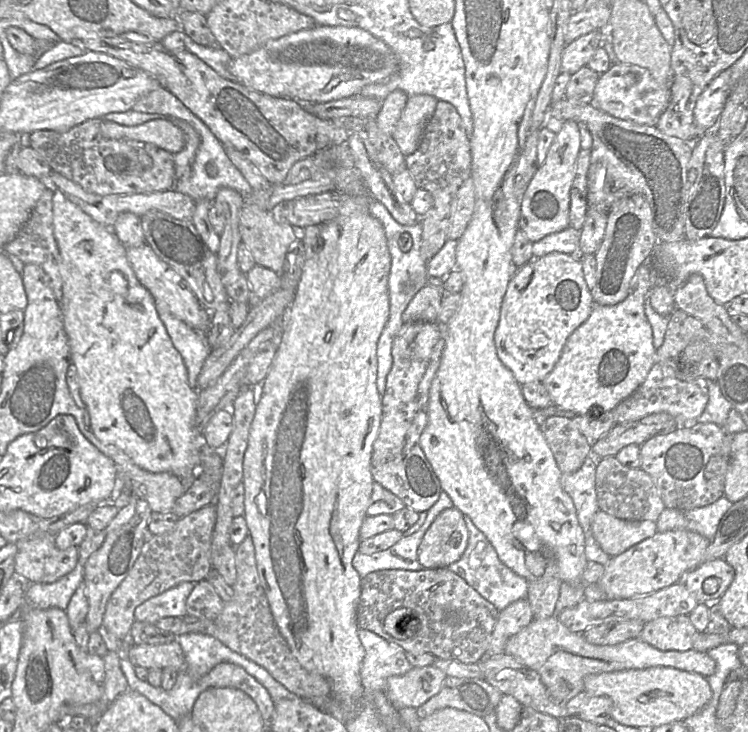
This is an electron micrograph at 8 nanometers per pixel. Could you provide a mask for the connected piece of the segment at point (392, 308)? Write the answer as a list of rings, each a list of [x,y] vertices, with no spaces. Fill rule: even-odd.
[[[370,199],[368,204],[369,213],[378,219],[387,237],[388,249],[391,255],[391,269],[389,273],[389,317],[385,324],[377,343],[377,391],[382,397],[386,390],[387,375],[391,370],[393,357],[392,345],[398,332],[404,325],[402,314],[415,294],[428,283],[427,261],[421,255],[422,227],[417,222],[414,225],[403,225],[397,222],[386,207],[378,200]],[[408,233],[412,239],[412,246],[409,251],[403,252],[398,244],[399,237]]]

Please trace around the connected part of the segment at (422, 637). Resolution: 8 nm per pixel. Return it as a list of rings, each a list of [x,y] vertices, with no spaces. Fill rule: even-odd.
[[[447,567],[416,571],[378,570],[361,579],[358,627],[401,646],[406,652],[428,653],[435,658],[465,664],[478,663],[484,658],[498,614],[499,611],[490,602]],[[401,607],[412,611],[412,617],[405,619],[408,632],[398,630],[401,633],[412,633],[411,637],[405,639],[395,638],[383,628],[384,618]]]

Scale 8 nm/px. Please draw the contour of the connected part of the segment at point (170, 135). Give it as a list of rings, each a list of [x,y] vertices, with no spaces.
[[[151,120],[136,126],[124,126],[111,121],[103,121],[101,134],[111,140],[133,140],[153,144],[172,154],[180,152],[184,145],[184,133],[166,120]]]

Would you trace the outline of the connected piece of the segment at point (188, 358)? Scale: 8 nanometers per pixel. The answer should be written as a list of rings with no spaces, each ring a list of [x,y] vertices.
[[[155,303],[176,350],[182,356],[187,369],[189,386],[197,390],[197,377],[211,349],[206,334],[201,334],[173,316],[162,303]]]

